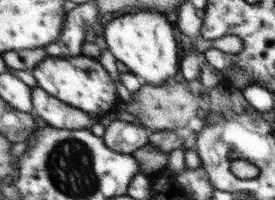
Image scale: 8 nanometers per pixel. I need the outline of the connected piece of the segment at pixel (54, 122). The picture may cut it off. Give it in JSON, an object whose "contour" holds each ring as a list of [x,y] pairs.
{"contour":[[[38,86],[31,88],[33,113],[48,125],[60,130],[90,129],[93,124],[100,122],[102,116],[90,115],[80,108],[72,107],[68,103],[48,94]]]}

